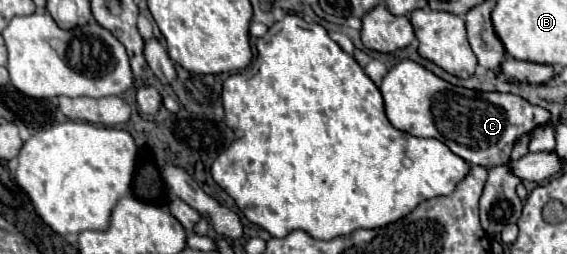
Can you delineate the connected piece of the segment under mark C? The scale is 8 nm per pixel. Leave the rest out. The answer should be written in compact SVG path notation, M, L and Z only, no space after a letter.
M403 59L391 67L379 89L385 99L387 119L393 127L415 137L435 137L455 155L487 169L507 163L515 141L523 133L531 133L551 121L551 113L547 109L531 105L519 95L457 87L411 59Z

